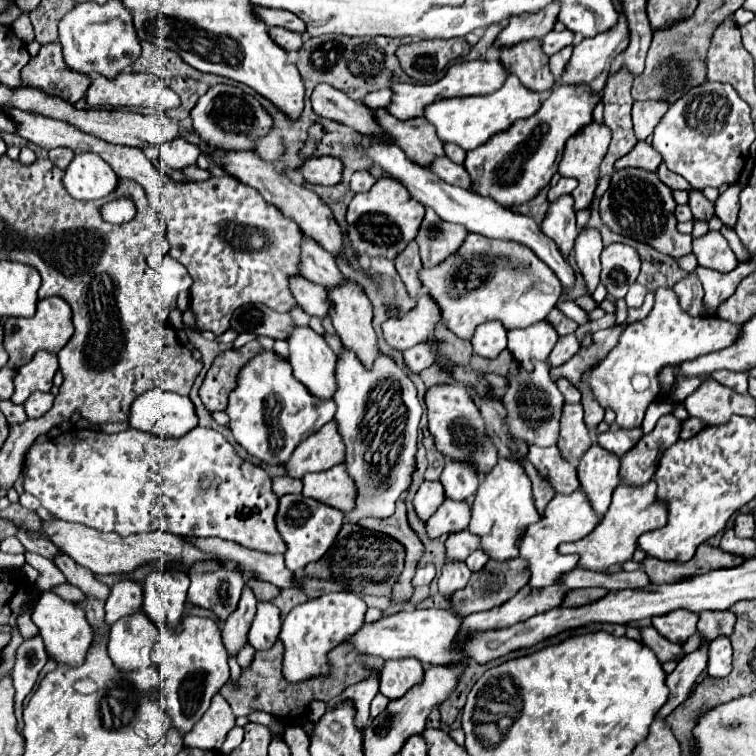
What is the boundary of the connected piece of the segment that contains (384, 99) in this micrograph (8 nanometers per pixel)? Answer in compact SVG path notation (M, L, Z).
M377 90L365 96L363 100L369 108L387 108L387 104L391 104L391 90Z

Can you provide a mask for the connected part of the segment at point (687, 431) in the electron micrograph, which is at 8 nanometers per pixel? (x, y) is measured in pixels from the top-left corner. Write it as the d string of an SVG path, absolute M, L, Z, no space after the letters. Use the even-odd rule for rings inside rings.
M687 418L687 420L683 420L683 424L681 424L681 438L687 440L687 438L695 436L701 428L705 428L705 424L703 424L699 418Z

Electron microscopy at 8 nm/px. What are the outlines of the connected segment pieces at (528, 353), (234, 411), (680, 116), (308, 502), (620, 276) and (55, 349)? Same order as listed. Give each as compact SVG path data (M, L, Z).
M543 320L535 326L509 330L509 352L515 356L515 360L519 360L523 368L531 372L535 360L547 360L557 338L559 336L551 322Z
M263 350L253 360L249 360L239 372L237 372L237 386L229 394L229 402L225 408L225 414L229 416L229 428L237 440L251 456L259 458L261 462L267 462L271 466L283 466L289 458L291 452L311 434L315 434L321 426L333 420L335 416L335 400L319 400L317 396L311 396L307 388L293 376L291 366L285 358L281 358L273 350Z
M709 80L671 104L653 132L653 146L663 156L667 168L681 174L697 190L733 184L743 170L753 140L755 132L747 102L739 98L731 84Z
M285 494L279 498L275 524L277 524L281 538L287 544L285 566L291 572L297 572L297 570L303 570L309 562L319 560L329 550L329 546L333 544L333 540L337 538L337 534L341 530L343 512L339 512L327 504L319 504L317 500L305 498L303 494Z
M609 244L601 254L601 268L601 282L609 290L609 296L615 300L623 298L639 276L639 252L629 244Z
M45 298L39 300L37 304L37 312L31 318L7 318L3 322L5 328L5 348L9 352L9 366L21 368L23 364L31 362L31 358L39 352L51 352L51 354L59 354L59 350L67 344L67 340L73 334L73 324L71 324L71 308L63 298Z

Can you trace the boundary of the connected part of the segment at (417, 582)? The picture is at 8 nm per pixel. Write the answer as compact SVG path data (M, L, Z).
M425 564L425 566L419 566L419 568L417 568L411 584L413 584L413 588L427 586L433 578L435 578L435 566L433 566L433 564Z

